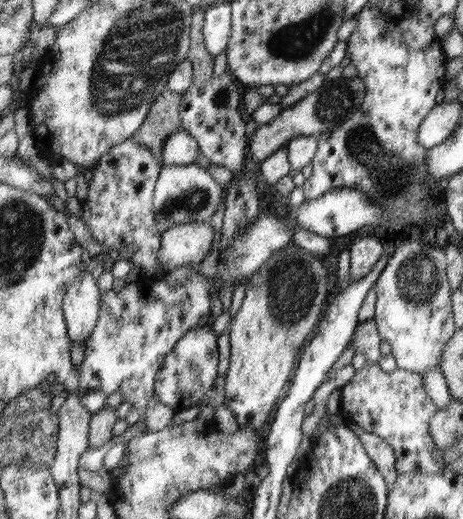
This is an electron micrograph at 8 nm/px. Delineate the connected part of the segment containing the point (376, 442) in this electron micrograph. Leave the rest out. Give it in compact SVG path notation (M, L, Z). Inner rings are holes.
M354 423L348 424L349 428L360 438L366 453L376 464L378 471L384 476L386 483L392 485L398 476L395 468L396 456L393 447L383 437L368 433Z

